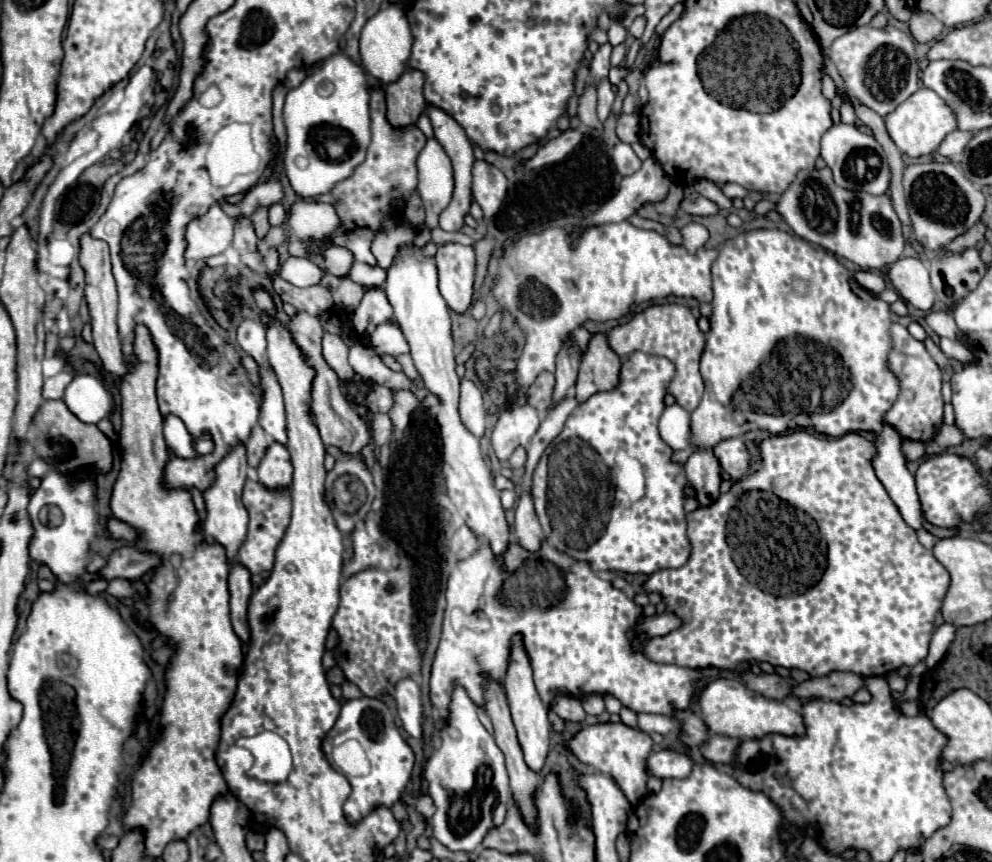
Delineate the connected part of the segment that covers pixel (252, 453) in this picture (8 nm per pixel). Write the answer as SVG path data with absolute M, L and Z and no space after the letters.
M257 424L257 426L251 430L251 436L249 436L247 444L245 444L245 448L247 448L247 464L249 464L249 466L257 466L257 464L261 462L261 458L263 458L263 454L265 454L265 450L267 450L269 444L271 444L269 436L267 436L267 434L263 432L263 428Z

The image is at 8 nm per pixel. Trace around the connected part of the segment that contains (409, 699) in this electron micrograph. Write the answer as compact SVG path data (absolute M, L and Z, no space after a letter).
M413 678L399 680L399 684L395 684L395 702L399 718L403 722L403 730L413 738L421 738L423 712L421 712L419 684Z

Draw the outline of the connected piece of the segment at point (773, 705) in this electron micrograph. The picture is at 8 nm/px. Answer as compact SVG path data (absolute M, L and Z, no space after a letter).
M717 678L709 682L697 696L699 712L703 716L703 722L707 724L707 730L713 734L737 738L737 740L749 740L749 738L761 738L765 734L785 734L785 736L803 736L803 720L799 712L787 708L783 702L773 702L763 698L761 694L751 692L747 686L743 686L739 680L727 680Z

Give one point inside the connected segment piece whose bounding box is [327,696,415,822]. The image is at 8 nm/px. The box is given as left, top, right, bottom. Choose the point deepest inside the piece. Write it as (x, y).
(367, 720)

